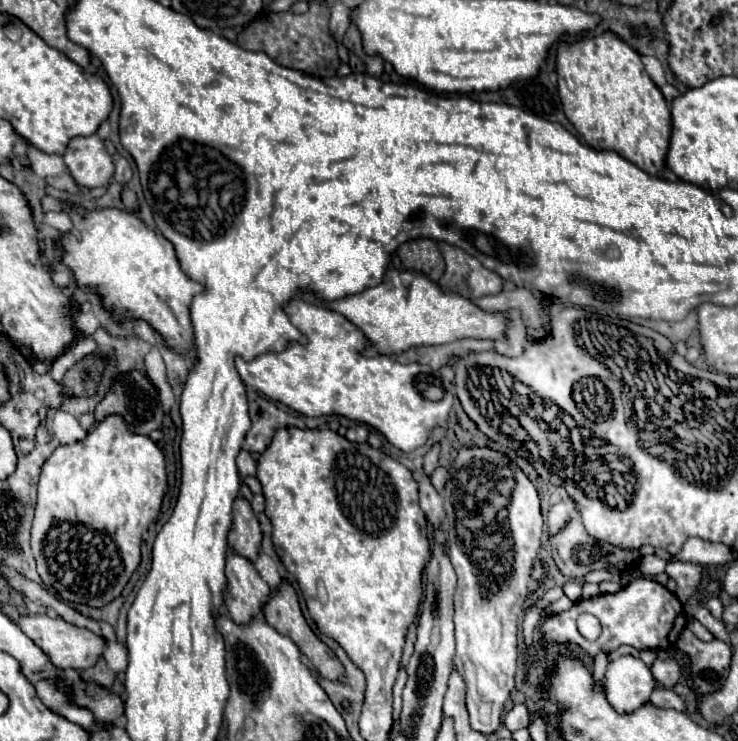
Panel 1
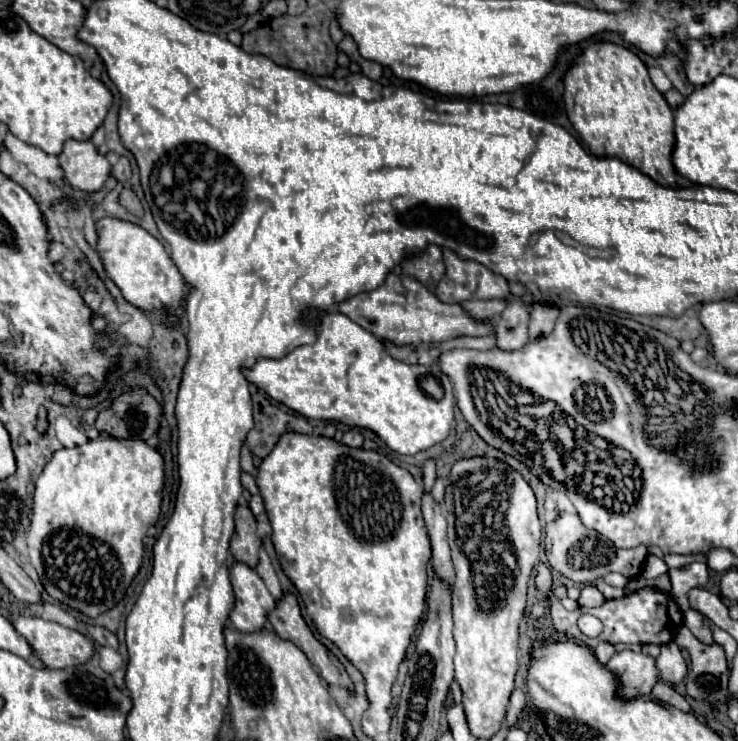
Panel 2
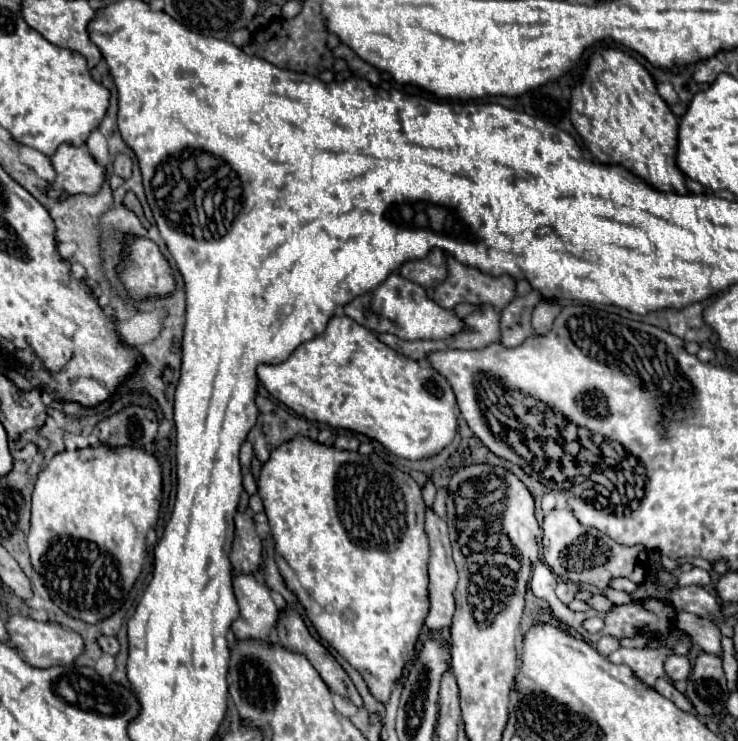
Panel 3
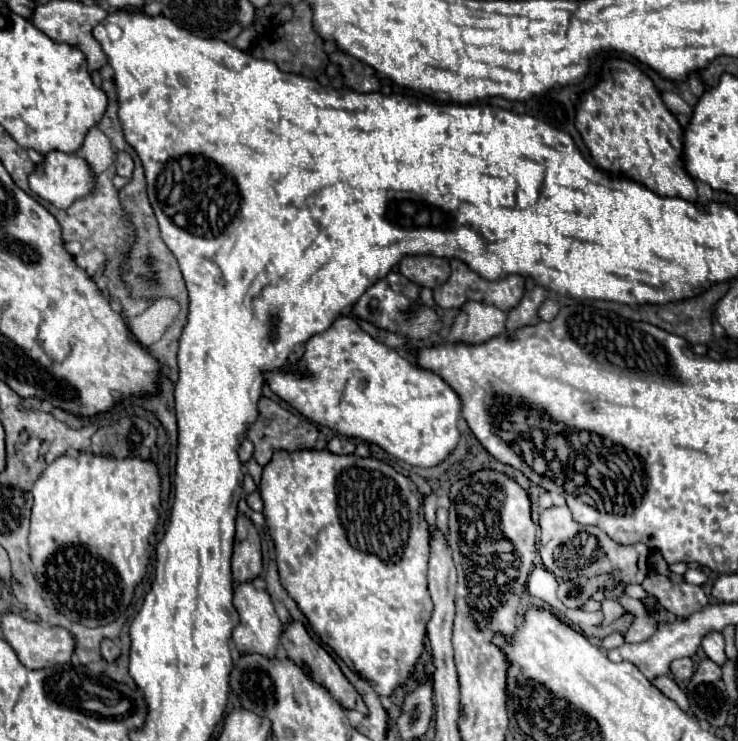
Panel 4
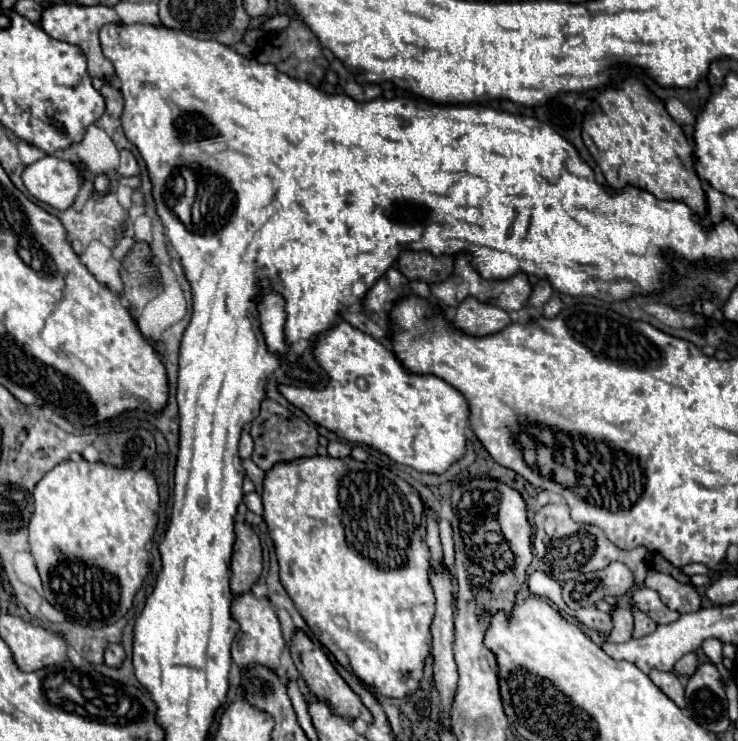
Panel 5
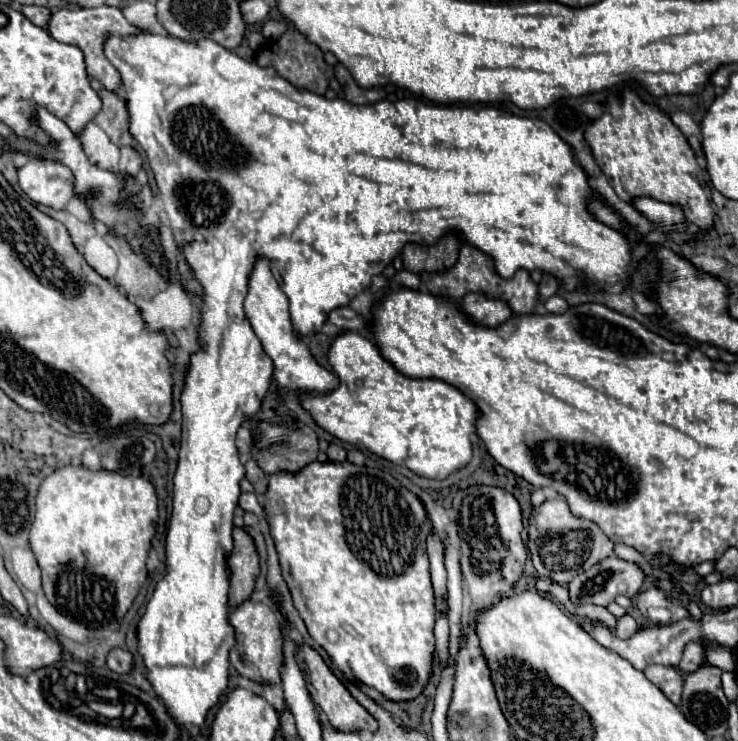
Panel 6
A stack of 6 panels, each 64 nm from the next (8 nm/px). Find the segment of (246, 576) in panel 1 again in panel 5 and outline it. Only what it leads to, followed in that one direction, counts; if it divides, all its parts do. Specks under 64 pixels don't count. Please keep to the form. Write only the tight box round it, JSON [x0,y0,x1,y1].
[232,592,286,670]

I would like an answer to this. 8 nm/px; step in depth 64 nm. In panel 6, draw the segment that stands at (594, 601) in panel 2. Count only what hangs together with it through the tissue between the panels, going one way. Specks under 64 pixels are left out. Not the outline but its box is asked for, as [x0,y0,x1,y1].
[614,614,638,640]

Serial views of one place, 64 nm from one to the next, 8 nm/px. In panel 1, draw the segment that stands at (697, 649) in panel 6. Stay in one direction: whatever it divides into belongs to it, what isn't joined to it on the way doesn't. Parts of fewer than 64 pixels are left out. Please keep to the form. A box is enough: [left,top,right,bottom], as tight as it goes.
[652,648,680,688]

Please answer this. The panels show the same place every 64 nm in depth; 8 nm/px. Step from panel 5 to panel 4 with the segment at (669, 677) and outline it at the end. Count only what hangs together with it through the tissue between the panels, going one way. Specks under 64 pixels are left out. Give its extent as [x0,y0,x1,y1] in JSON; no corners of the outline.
[654,676,690,712]

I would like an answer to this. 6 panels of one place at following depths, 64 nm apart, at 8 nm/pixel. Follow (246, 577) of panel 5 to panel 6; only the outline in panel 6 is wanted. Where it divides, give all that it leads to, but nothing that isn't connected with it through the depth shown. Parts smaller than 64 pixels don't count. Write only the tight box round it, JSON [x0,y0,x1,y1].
[228,528,260,606]

